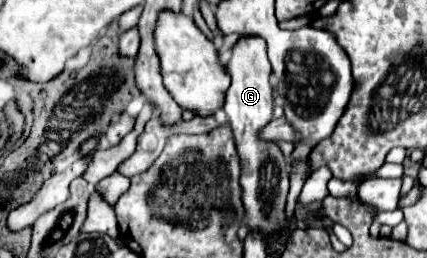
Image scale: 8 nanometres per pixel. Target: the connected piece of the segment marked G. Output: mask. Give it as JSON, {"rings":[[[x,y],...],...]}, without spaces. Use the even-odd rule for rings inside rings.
{"rings":[[[241,35],[235,47],[231,49],[231,59],[225,65],[231,85],[225,91],[223,111],[229,117],[229,125],[235,135],[237,153],[241,157],[241,187],[243,187],[243,205],[245,205],[245,223],[255,229],[265,229],[267,237],[277,229],[285,219],[285,197],[289,191],[287,161],[281,157],[279,149],[271,141],[261,141],[257,133],[273,117],[273,87],[269,83],[269,61],[265,53],[265,41],[257,35]]]}

